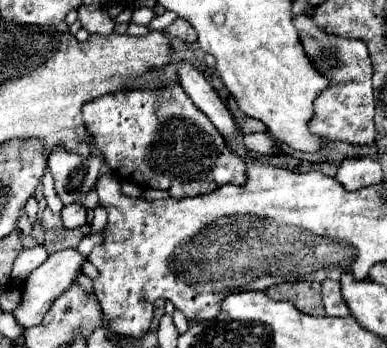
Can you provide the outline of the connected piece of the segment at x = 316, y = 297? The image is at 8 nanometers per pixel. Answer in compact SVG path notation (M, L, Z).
M283 282L275 288L265 290L273 300L287 300L305 314L323 316L325 308L321 302L321 284L319 282Z

